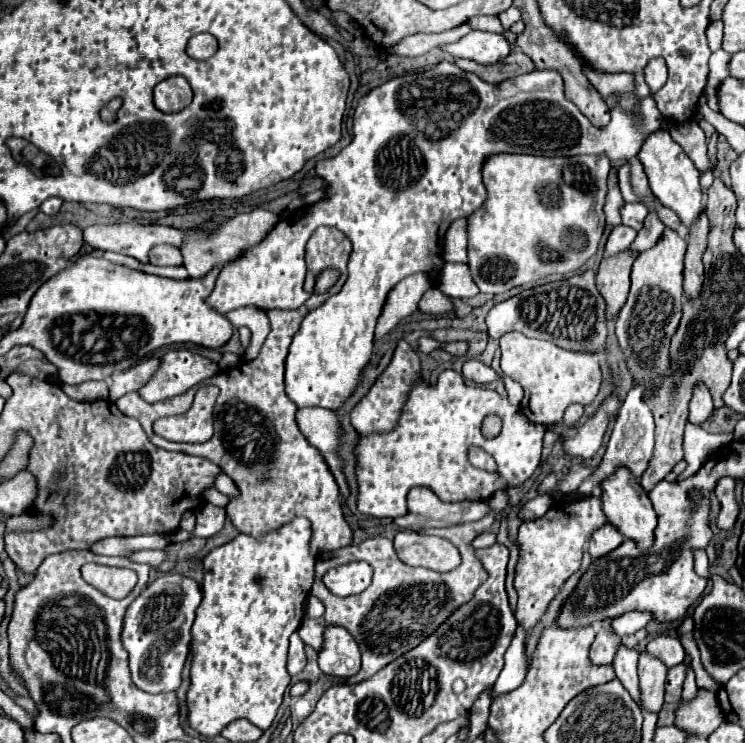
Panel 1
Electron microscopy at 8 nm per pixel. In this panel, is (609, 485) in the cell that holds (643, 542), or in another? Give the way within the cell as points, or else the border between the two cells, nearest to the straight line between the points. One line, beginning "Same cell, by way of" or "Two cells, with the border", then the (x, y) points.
Same cell, by way of (625, 514)

